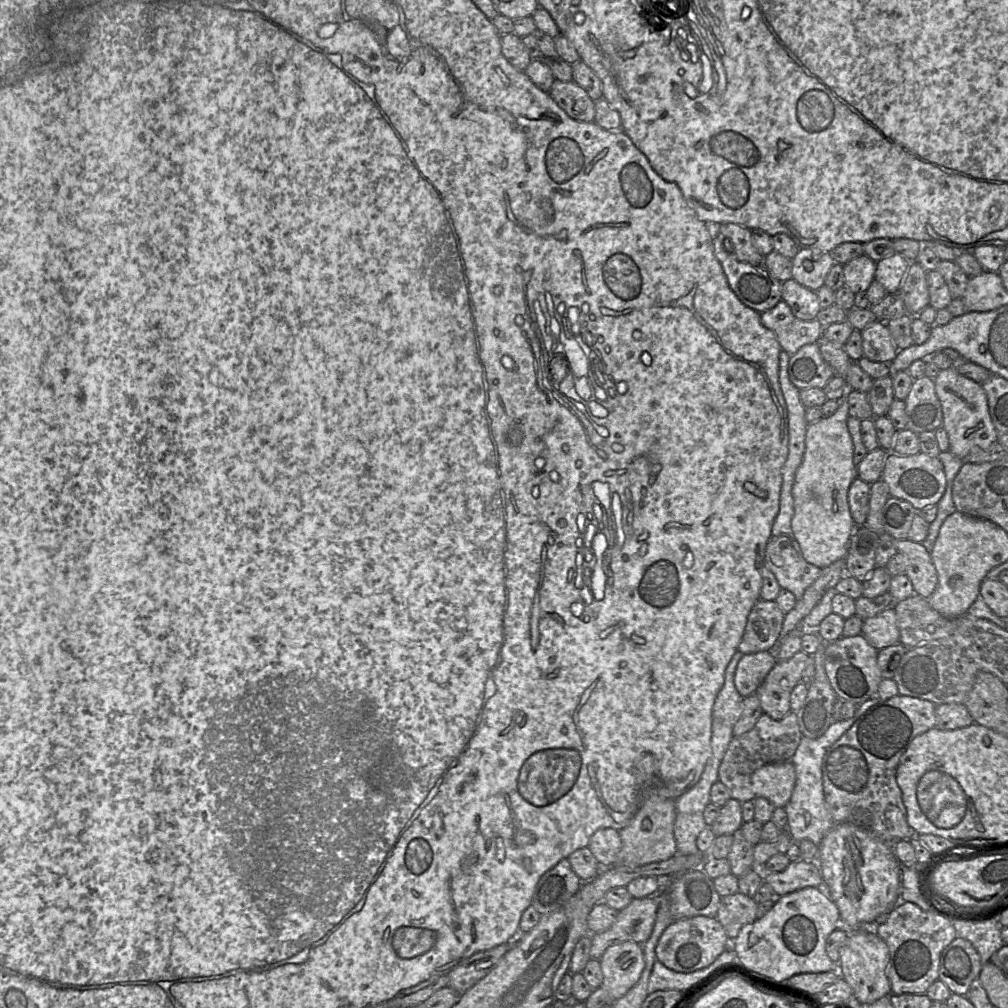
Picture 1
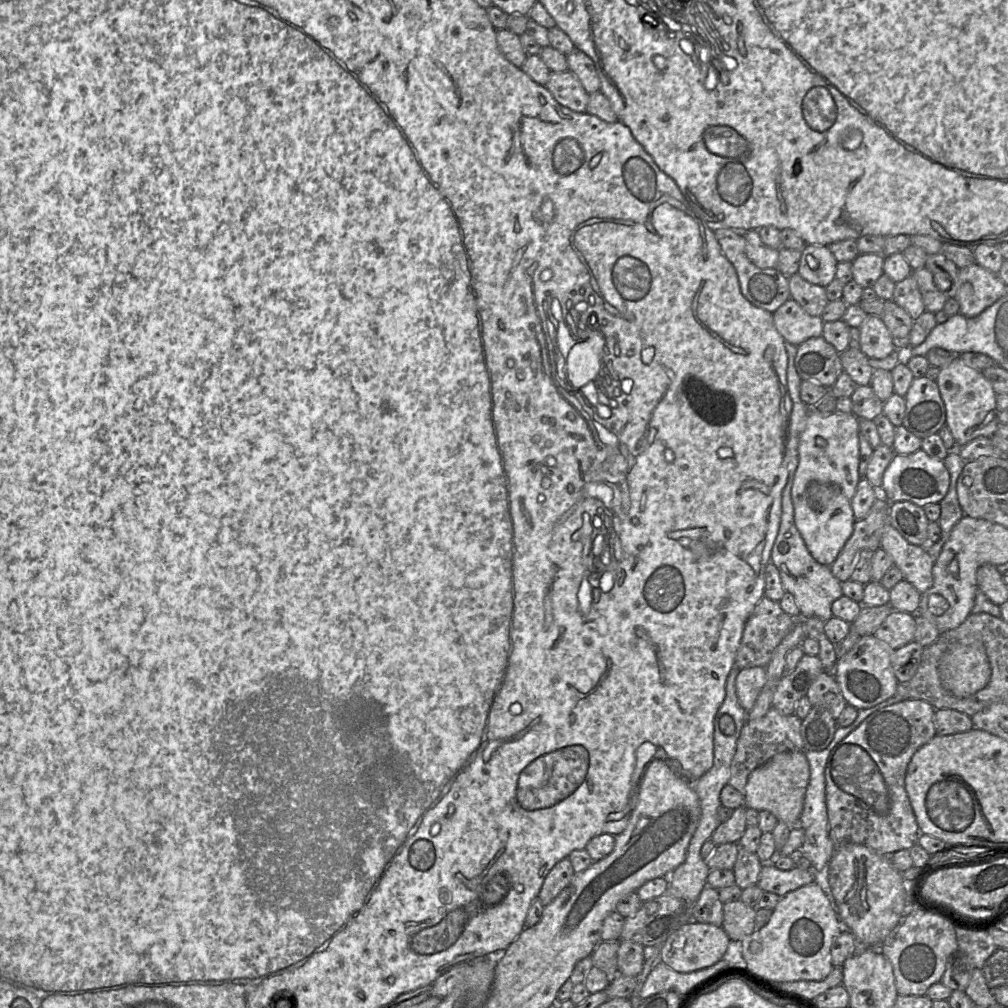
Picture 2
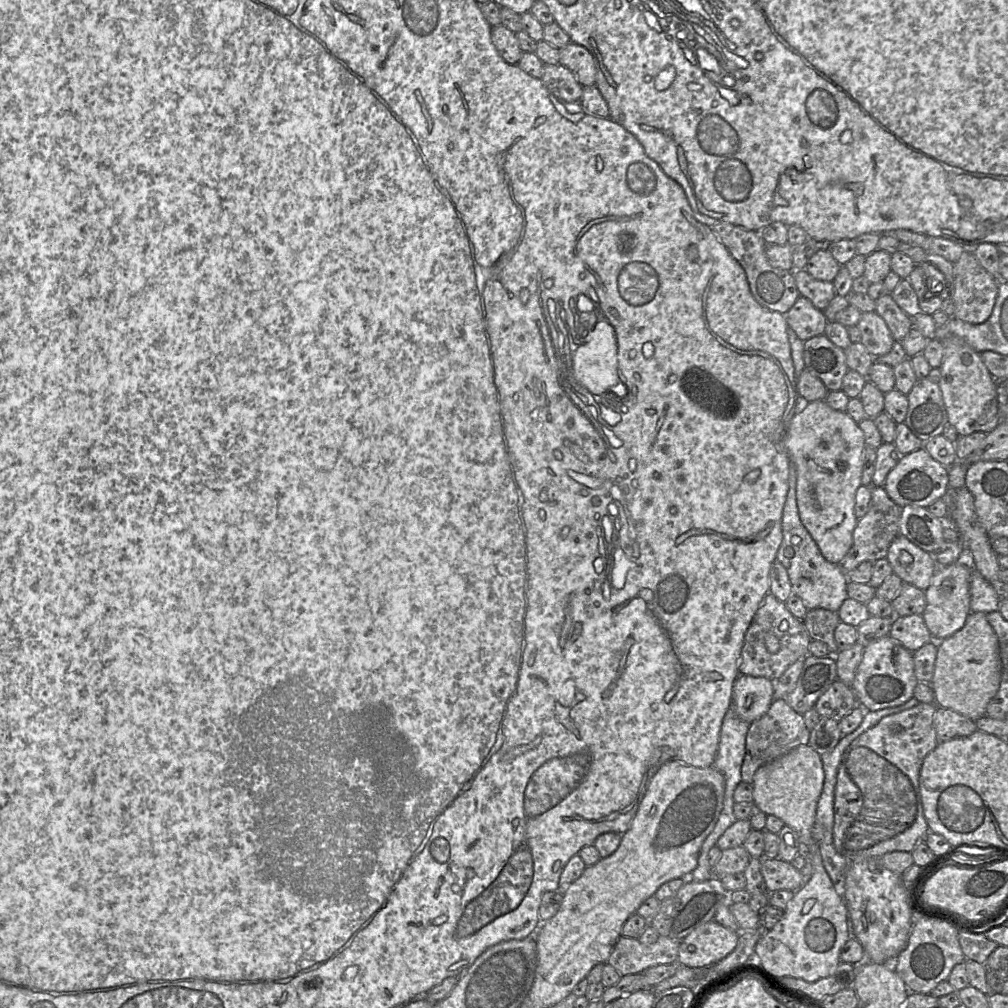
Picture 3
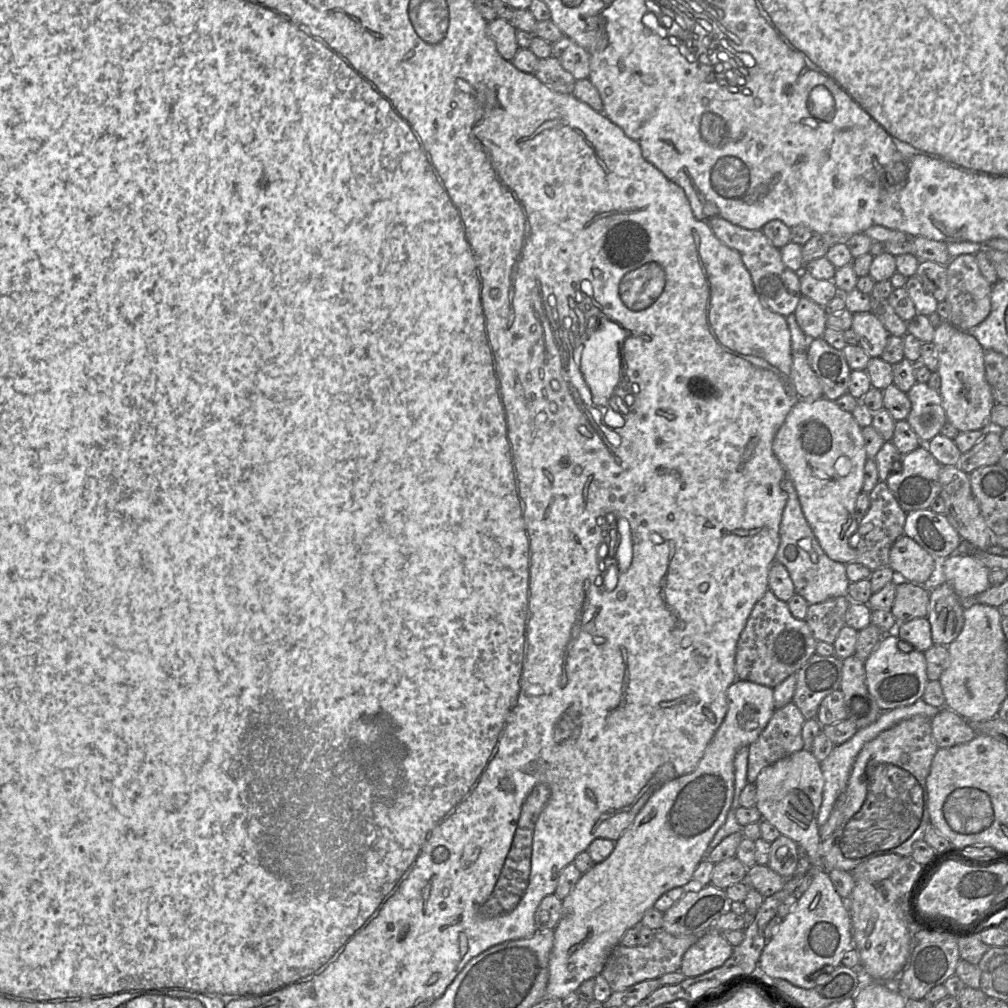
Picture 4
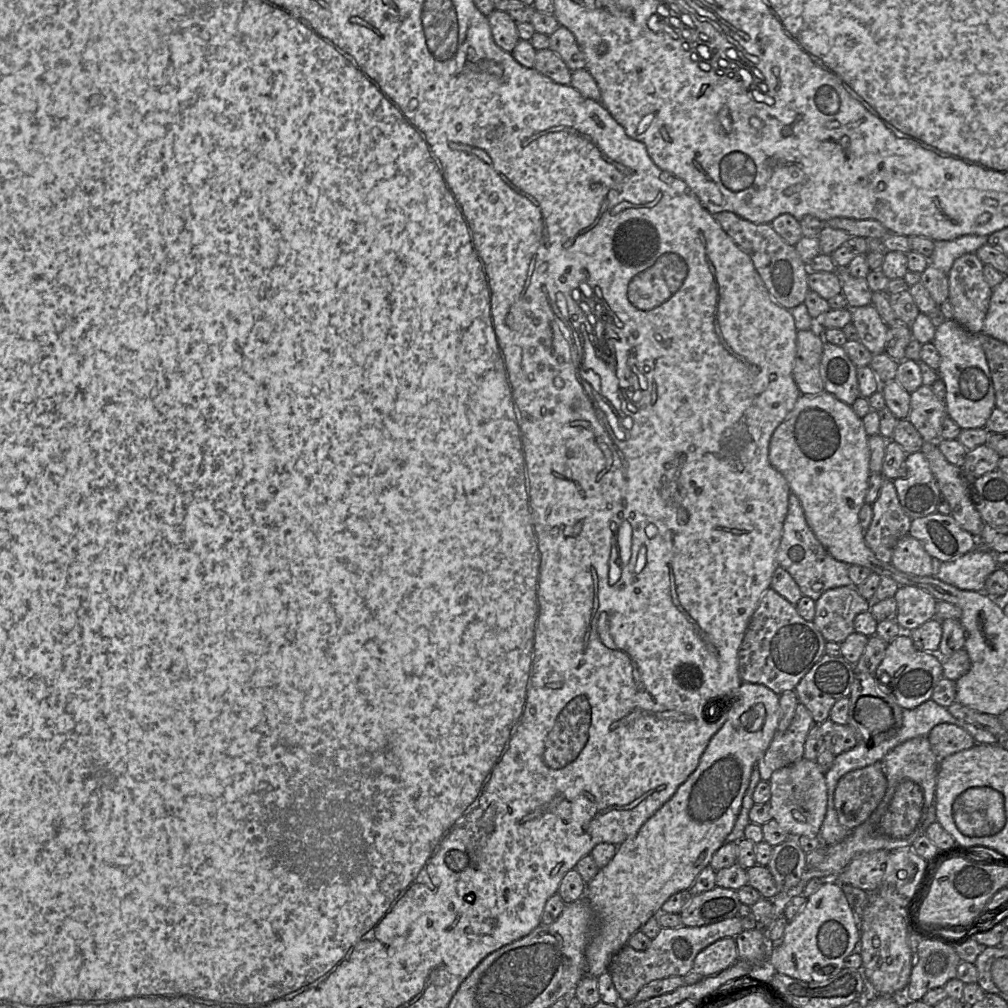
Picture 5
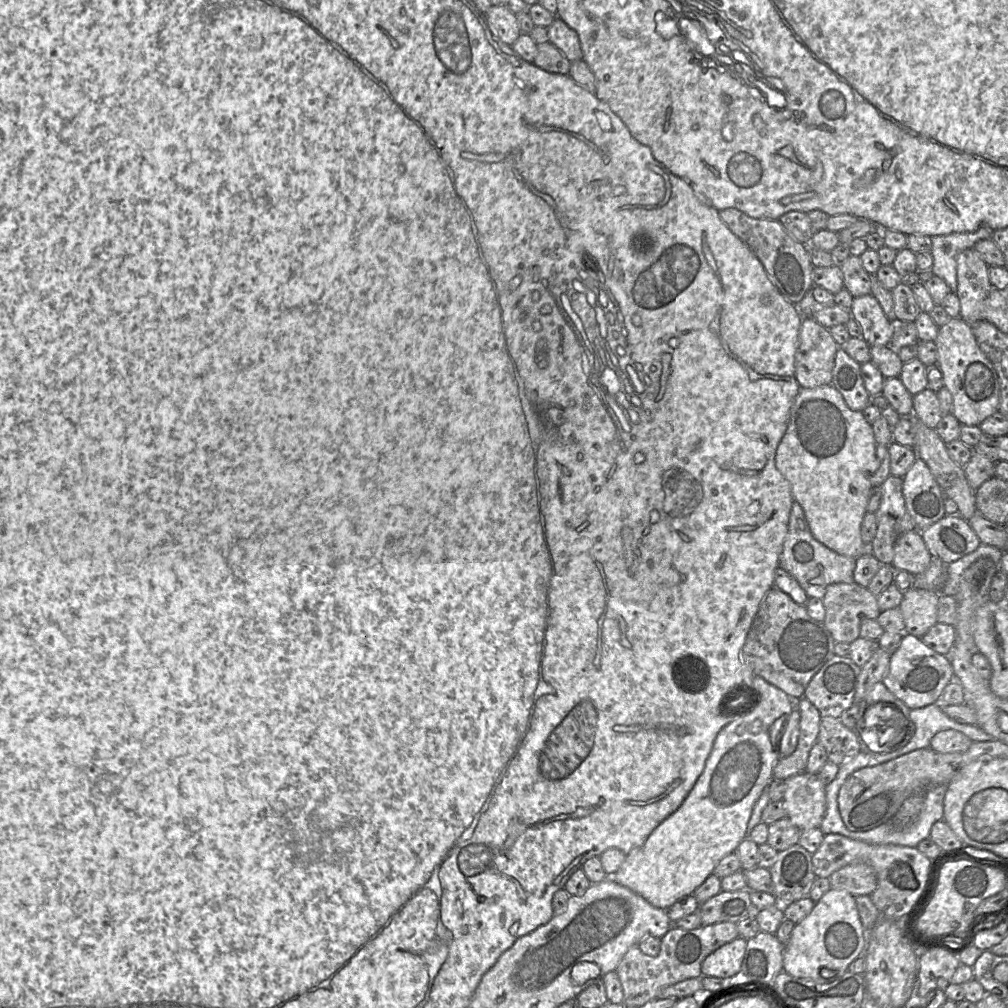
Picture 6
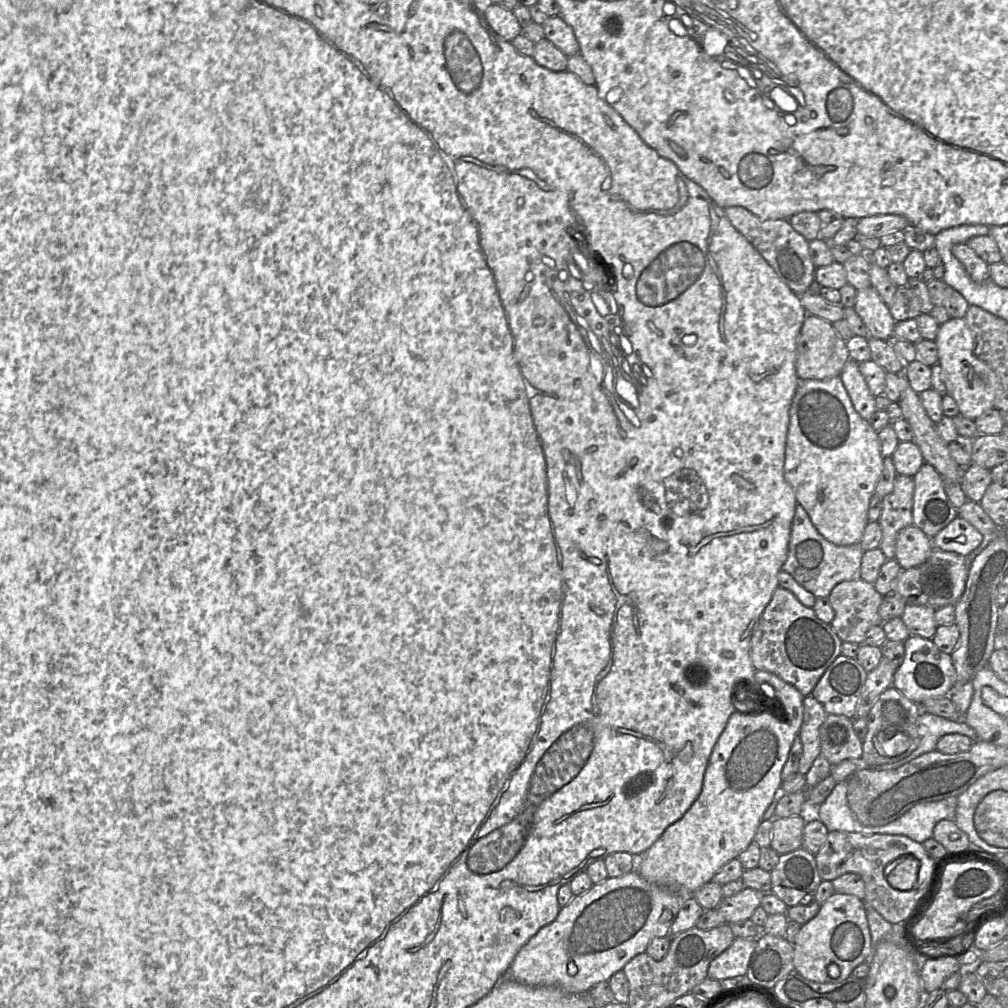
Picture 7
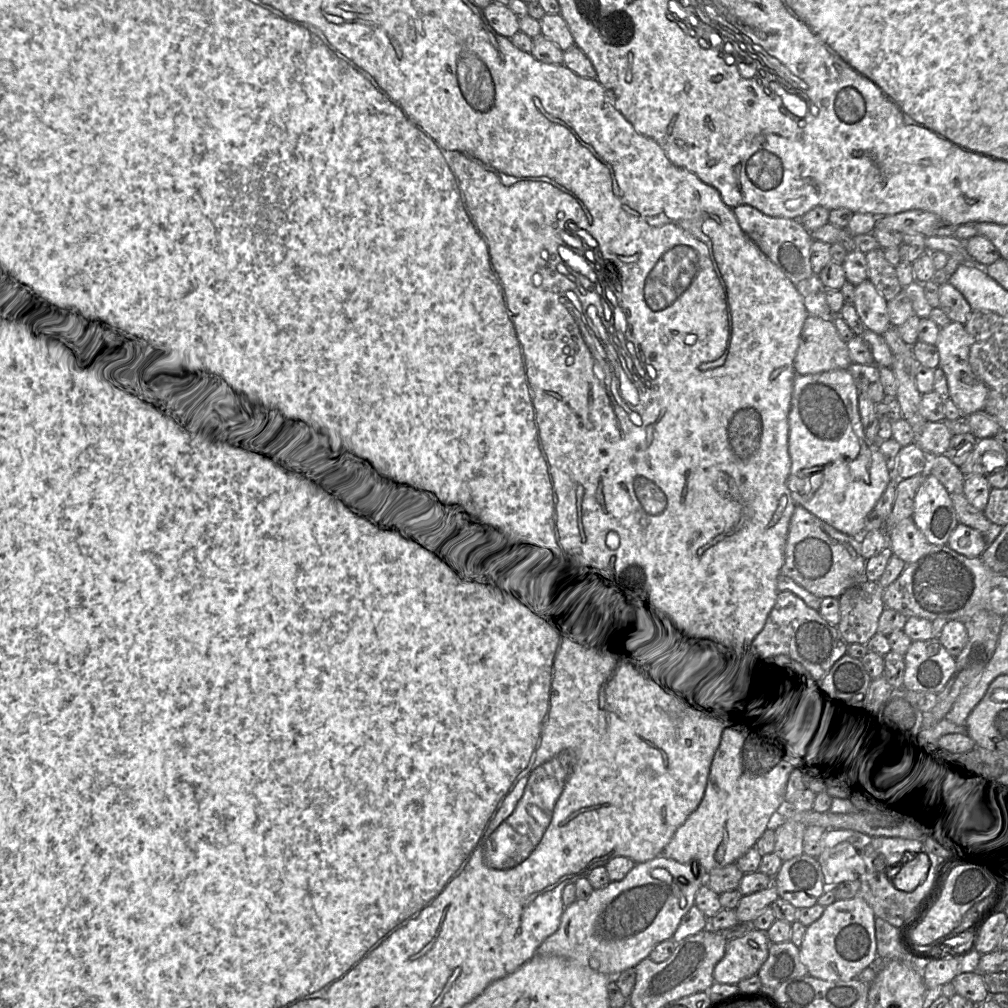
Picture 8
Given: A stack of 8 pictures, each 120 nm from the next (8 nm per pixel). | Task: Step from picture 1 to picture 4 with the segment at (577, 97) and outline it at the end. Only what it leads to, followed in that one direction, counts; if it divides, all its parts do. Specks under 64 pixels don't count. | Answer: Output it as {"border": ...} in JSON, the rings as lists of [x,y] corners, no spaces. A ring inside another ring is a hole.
{"border":[[[553,56],[538,59],[533,74],[549,89],[561,94],[572,94],[575,79]]]}

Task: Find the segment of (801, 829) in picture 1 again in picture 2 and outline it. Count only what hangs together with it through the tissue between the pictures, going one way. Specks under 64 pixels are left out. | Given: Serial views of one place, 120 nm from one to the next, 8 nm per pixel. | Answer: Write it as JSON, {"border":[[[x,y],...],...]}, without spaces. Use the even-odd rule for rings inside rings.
{"border":[[[874,708],[858,709],[858,715],[855,721],[848,726],[838,727],[835,731],[833,740],[831,741],[831,743],[827,748],[820,751],[808,751],[808,750],[805,751],[805,756],[809,762],[809,767],[810,767],[810,779],[804,797],[803,810],[800,819],[797,823],[797,826],[794,827],[801,827],[804,831],[805,834],[804,842],[799,849],[810,860],[813,870],[815,872],[820,872],[828,866],[836,850],[836,846],[830,838],[829,820],[828,820],[827,807],[826,807],[825,766],[828,756],[831,750],[841,740],[843,740],[854,729],[856,729],[860,725],[860,723],[873,712],[874,712]]]}

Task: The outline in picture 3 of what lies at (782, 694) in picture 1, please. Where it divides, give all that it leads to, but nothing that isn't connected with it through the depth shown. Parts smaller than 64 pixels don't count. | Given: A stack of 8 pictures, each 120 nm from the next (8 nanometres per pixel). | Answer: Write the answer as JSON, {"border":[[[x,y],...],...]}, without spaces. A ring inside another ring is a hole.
{"border":[[[807,655],[801,674],[792,692],[784,700],[799,714],[814,708],[818,698],[838,680],[834,656]]]}

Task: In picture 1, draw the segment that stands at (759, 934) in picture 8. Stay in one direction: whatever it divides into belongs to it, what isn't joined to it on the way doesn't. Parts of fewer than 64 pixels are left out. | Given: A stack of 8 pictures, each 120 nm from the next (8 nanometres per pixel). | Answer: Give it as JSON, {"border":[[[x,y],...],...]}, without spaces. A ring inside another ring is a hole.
{"border":[[[714,917],[675,919],[660,936],[656,945],[656,956],[658,961],[676,972],[694,972],[711,965],[725,950],[727,941],[724,927]]]}

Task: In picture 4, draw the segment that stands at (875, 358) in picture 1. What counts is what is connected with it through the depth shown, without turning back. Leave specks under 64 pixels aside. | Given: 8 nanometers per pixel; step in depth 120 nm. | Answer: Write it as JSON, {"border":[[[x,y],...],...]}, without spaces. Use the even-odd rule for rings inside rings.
{"border":[[[872,312],[855,313],[852,328],[859,337],[858,345],[870,358],[882,355],[890,334]]]}

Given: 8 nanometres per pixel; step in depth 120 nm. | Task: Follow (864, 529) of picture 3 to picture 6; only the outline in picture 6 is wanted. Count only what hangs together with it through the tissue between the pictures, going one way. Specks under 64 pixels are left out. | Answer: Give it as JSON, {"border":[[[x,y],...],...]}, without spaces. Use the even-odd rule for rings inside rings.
{"border":[[[890,475],[882,484],[882,498],[876,511],[876,535],[869,551],[883,564],[892,564],[894,545],[904,533],[914,530],[915,524],[905,506],[903,479]]]}

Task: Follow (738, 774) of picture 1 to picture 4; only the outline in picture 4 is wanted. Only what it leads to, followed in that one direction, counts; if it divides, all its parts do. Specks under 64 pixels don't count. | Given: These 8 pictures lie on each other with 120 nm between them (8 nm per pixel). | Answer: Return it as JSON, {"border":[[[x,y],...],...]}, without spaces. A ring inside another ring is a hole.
{"border":[[[793,702],[774,710],[766,727],[749,745],[749,783],[755,783],[765,767],[803,749],[802,728],[805,721],[800,709]]]}

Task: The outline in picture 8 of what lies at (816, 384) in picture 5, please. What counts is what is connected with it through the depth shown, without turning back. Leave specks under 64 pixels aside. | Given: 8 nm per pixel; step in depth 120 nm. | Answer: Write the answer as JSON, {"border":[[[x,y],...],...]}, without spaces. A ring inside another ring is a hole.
{"border":[[[809,315],[802,327],[800,344],[794,358],[798,375],[848,369],[852,361],[832,319]]]}

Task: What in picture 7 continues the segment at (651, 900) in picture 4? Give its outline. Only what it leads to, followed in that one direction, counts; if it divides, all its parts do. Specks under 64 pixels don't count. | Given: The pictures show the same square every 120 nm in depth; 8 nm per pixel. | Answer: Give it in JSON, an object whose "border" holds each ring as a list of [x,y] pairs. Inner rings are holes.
{"border":[[[756,670],[753,676],[753,681],[750,682],[751,686],[744,687],[744,690],[748,693],[754,693],[755,698],[761,697],[762,702],[753,703],[748,701],[748,710],[745,711],[743,709],[743,700],[739,702],[740,694],[738,690],[738,710],[731,714],[726,724],[725,729],[721,733],[718,738],[713,750],[711,752],[708,765],[706,767],[703,784],[701,788],[701,792],[697,799],[693,802],[691,807],[687,810],[687,812],[676,822],[671,824],[669,827],[665,829],[663,834],[640,856],[636,858],[636,871],[642,878],[646,881],[666,887],[671,891],[677,892],[682,896],[693,896],[693,893],[699,889],[704,884],[710,882],[713,876],[729,861],[732,859],[738,858],[738,856],[744,852],[748,846],[753,842],[755,833],[761,821],[763,820],[763,815],[767,808],[770,806],[774,799],[774,795],[780,791],[780,787],[782,784],[782,769],[787,761],[787,757],[793,741],[797,736],[799,736],[801,724],[803,721],[803,698],[804,696],[799,692],[799,690],[793,686],[792,684],[784,681],[777,675],[767,672]]]}

